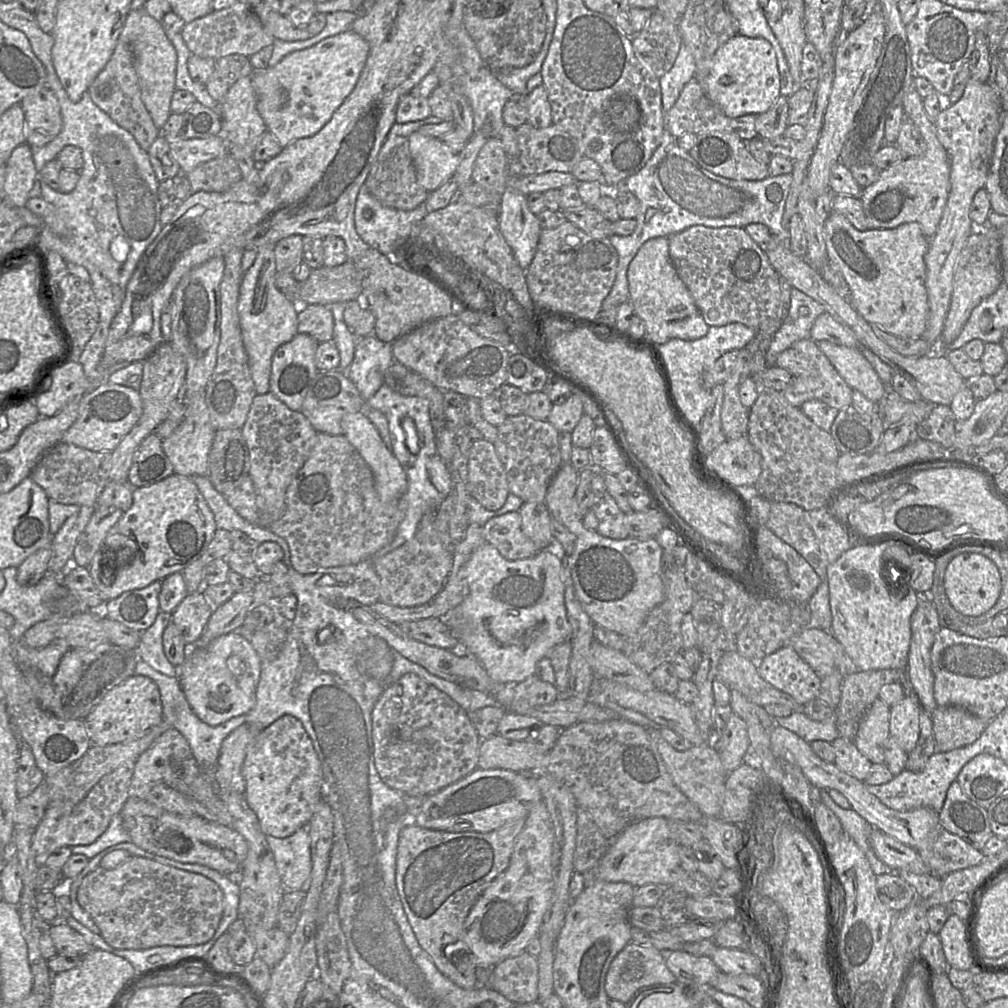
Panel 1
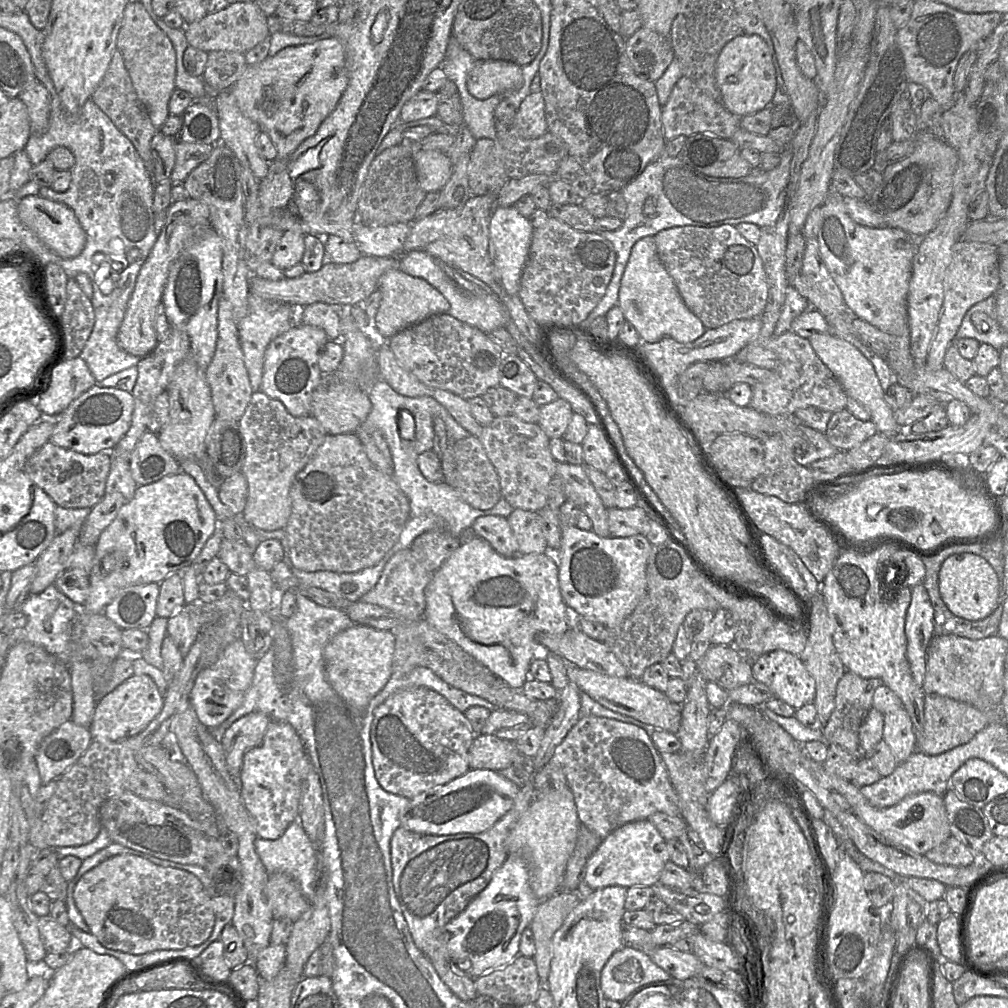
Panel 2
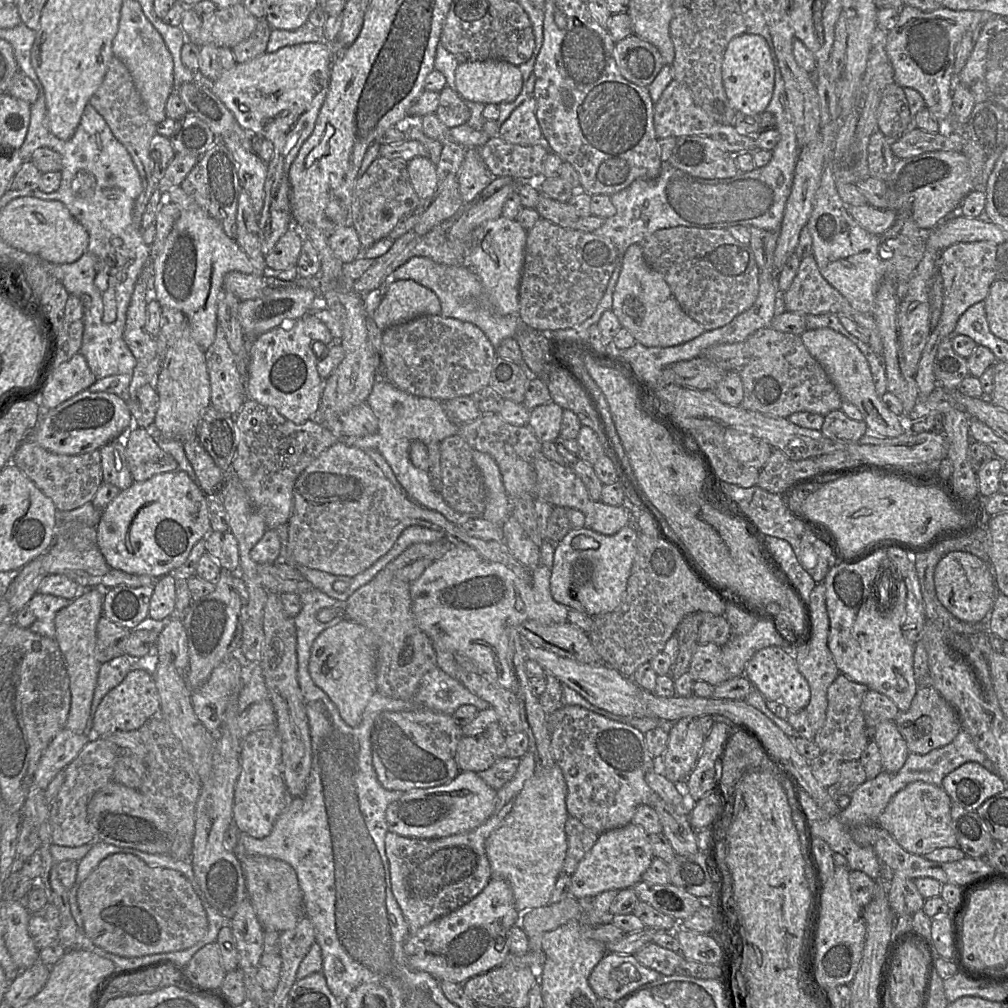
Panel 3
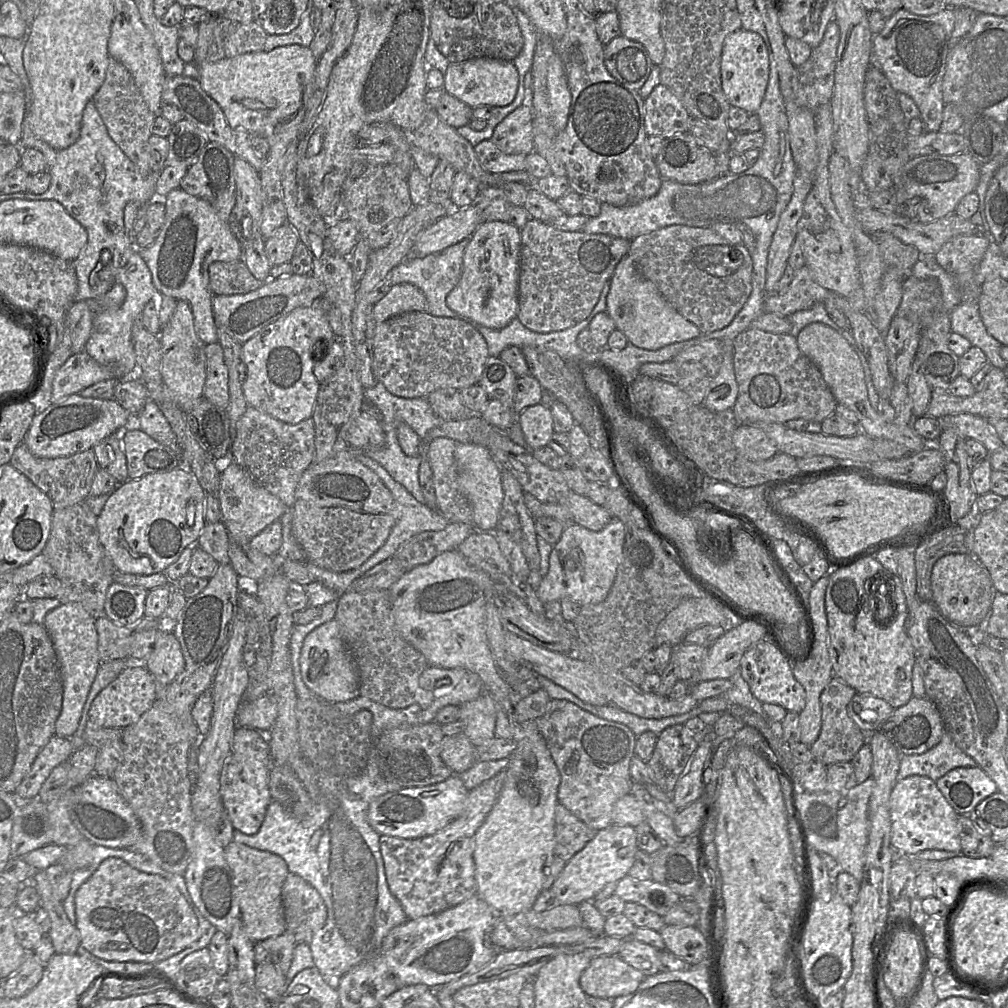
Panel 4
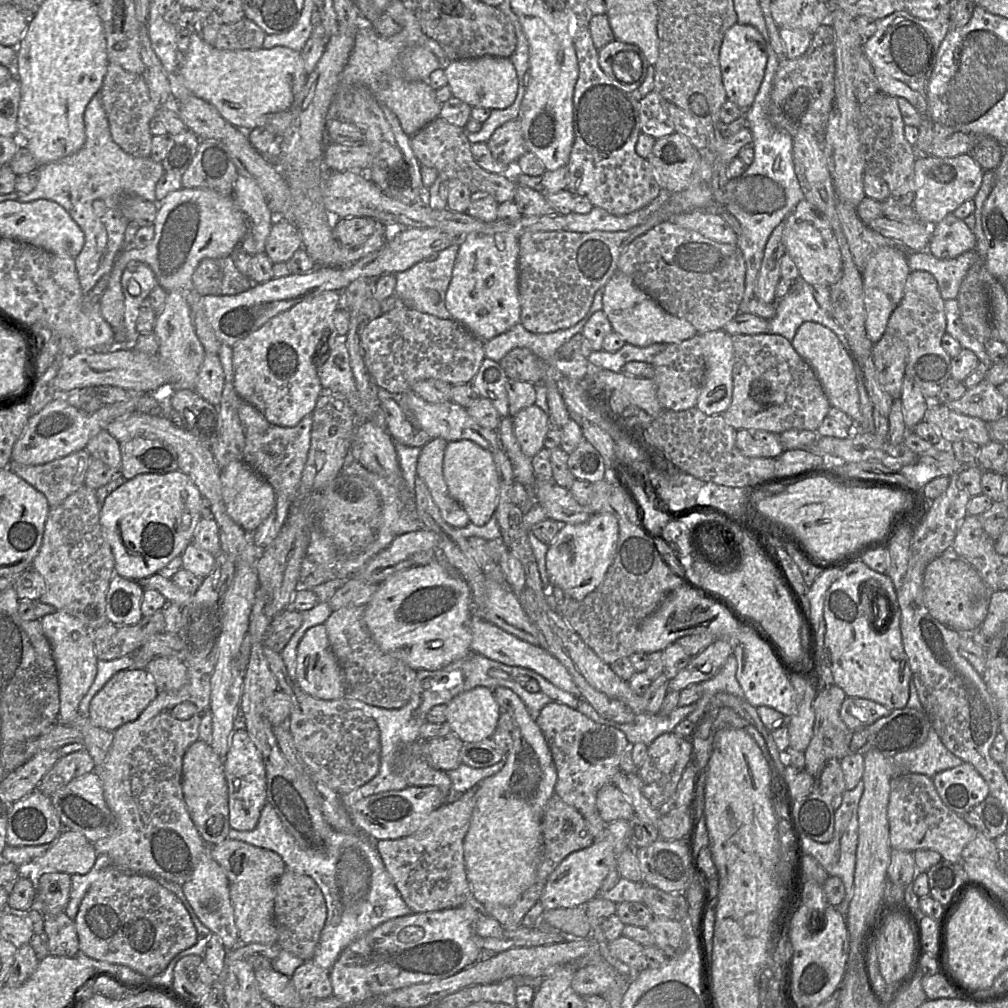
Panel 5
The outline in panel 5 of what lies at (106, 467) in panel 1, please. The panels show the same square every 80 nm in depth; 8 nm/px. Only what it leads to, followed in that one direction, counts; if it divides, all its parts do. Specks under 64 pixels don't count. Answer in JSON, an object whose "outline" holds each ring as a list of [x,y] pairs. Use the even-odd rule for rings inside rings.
{"outline":[[[81,449],[39,465],[25,465],[11,460],[4,468],[42,492],[49,506],[55,507],[85,485],[90,457],[86,449]]]}

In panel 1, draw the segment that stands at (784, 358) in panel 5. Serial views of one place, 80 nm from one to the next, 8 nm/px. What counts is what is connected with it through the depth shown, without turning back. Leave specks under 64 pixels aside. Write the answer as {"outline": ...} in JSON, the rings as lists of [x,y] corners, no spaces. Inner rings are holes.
{"outline":[[[803,339],[784,352],[795,349],[795,356],[789,360],[788,365],[793,366],[788,372],[792,378],[789,385],[782,393],[785,400],[794,407],[800,407],[809,400],[819,400],[838,410],[852,406],[852,388],[840,376],[828,358],[819,350],[815,341]]]}

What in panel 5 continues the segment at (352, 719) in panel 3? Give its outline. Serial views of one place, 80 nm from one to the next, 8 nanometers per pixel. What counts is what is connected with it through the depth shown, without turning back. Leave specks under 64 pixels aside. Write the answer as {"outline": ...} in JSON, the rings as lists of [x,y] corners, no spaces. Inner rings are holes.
{"outline":[[[324,624],[310,628],[302,637],[297,649],[296,677],[300,689],[315,699],[346,698],[344,674],[331,649]]]}

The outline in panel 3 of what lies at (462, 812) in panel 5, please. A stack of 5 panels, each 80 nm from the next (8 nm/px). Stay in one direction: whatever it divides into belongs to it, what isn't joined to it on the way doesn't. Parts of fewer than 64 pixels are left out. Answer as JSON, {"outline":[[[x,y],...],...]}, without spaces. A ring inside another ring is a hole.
{"outline":[[[527,752],[520,759],[514,777],[497,791],[497,804],[493,815],[474,830],[435,838],[409,838],[389,832],[385,837],[385,851],[389,861],[391,890],[407,923],[410,933],[416,933],[478,895],[491,881],[492,872],[486,854],[485,842],[511,811],[515,798],[536,768],[536,758]]]}

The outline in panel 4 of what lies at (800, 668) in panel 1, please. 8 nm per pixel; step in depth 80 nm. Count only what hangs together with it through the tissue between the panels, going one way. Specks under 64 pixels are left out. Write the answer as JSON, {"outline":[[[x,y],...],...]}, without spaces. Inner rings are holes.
{"outline":[[[767,639],[753,644],[742,656],[740,675],[748,684],[753,696],[761,703],[775,704],[787,712],[800,713],[805,707],[806,693],[795,679],[792,664]]]}

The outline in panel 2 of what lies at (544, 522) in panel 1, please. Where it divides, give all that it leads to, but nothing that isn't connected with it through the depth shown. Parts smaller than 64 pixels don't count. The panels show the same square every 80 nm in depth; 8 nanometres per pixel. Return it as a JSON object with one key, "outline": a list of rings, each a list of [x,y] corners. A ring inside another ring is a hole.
{"outline":[[[514,509],[507,519],[518,543],[520,555],[542,554],[545,552],[547,542],[538,512]]]}

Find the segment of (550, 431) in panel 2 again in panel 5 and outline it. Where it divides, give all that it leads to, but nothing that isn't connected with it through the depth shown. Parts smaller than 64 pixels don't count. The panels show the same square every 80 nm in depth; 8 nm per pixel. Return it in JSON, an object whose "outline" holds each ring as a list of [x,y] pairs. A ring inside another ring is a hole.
{"outline":[[[533,404],[514,415],[512,423],[521,451],[532,458],[544,447],[544,438],[550,429],[549,416]]]}

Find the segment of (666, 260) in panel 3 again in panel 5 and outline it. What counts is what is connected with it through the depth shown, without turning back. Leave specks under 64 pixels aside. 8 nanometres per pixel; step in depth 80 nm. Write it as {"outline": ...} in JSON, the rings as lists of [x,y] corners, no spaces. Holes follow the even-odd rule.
{"outline":[[[665,221],[634,239],[621,254],[617,269],[667,313],[690,322],[699,334],[723,329],[738,313],[744,297],[746,265],[738,246],[716,242],[670,221]]]}

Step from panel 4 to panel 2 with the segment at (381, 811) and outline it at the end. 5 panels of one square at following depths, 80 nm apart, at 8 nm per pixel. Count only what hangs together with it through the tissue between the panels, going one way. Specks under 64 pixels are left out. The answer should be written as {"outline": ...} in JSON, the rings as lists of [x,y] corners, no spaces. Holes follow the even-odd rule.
{"outline":[[[470,769],[447,784],[409,799],[401,827],[424,835],[481,833],[491,828],[514,805],[520,788],[493,770]]]}

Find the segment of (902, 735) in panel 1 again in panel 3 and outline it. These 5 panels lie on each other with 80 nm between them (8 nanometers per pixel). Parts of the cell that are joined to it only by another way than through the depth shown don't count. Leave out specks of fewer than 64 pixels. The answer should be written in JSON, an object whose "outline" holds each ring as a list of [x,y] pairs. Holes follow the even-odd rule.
{"outline":[[[884,721],[873,728],[873,740],[881,754],[883,771],[897,772],[910,752],[895,722]]]}

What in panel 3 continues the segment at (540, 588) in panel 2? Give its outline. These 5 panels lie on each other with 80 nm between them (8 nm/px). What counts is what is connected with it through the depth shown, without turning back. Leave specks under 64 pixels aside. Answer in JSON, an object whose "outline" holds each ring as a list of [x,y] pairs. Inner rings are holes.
{"outline":[[[452,547],[452,549],[441,559],[435,561],[430,567],[428,567],[418,579],[410,582],[412,612],[420,629],[430,639],[434,650],[451,651],[463,655],[470,659],[482,673],[493,679],[501,687],[507,690],[514,690],[516,681],[512,670],[512,660],[515,652],[518,651],[518,645],[521,645],[523,641],[518,632],[519,626],[527,620],[536,620],[544,625],[556,625],[567,622],[568,607],[554,601],[552,598],[550,592],[550,578],[551,568],[544,565],[538,565],[532,569],[530,580],[526,581],[519,578],[513,571],[503,564],[484,559],[477,551],[473,549]]]}

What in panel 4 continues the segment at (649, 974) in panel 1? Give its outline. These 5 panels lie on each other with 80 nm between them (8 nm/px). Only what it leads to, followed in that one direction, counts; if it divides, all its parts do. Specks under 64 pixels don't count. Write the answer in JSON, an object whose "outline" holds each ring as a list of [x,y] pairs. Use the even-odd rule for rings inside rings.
{"outline":[[[618,955],[591,959],[579,984],[587,996],[614,1000],[633,993],[646,976]]]}

